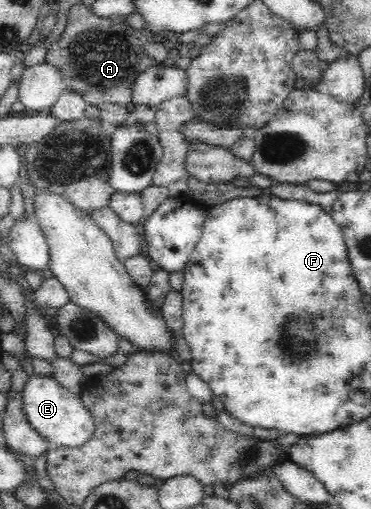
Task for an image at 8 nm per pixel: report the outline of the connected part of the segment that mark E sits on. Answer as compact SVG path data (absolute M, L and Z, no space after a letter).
M31 375L20 392L20 402L24 416L27 417L31 428L53 444L75 447L82 445L91 438L95 430L95 422L88 412L80 397L72 393L72 390L59 384L52 376Z

